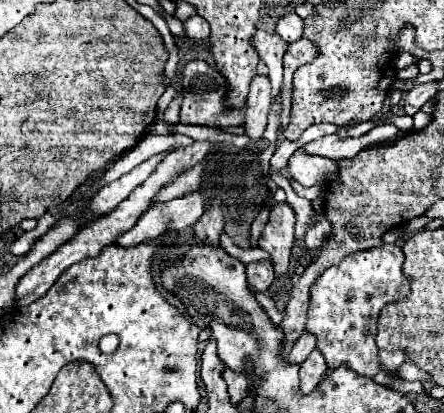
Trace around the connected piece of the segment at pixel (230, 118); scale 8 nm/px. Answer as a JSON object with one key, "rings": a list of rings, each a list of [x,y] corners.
{"rings":[[[193,59],[183,67],[181,91],[183,103],[179,111],[179,121],[183,125],[207,125],[207,127],[235,127],[243,125],[243,113],[223,113],[223,77],[215,73],[215,67],[201,59]]]}

